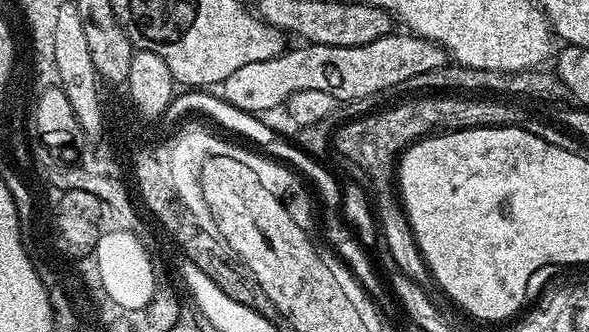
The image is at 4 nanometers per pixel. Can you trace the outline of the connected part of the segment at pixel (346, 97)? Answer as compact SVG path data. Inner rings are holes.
M402 30L364 46L320 46L306 42L298 47L302 48L287 47L276 58L268 58L268 62L240 66L240 70L222 80L220 94L241 112L266 114L262 112L281 109L294 92L322 90L338 102L373 98L385 88L397 89L408 78L448 63L448 54L439 44Z

